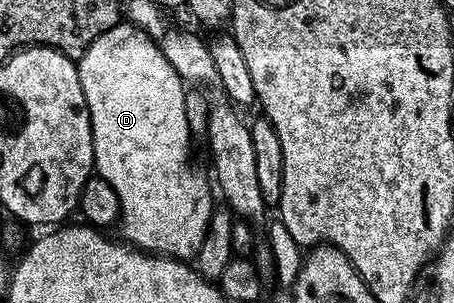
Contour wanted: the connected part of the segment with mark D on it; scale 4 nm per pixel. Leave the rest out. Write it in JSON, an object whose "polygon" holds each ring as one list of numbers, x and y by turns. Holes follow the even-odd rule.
{"polygon":[[120,22,117,26,105,30,105,34,97,37,83,51,83,55,78,57,77,67,79,69,79,77,81,78,81,86,85,90,85,102,89,106,89,114,91,115,93,150,95,151,94,171,98,175,103,176,105,182,109,182,113,186,113,190,117,190,119,220,121,221,121,225,123,224,124,237,122,236,122,239,128,245,140,250,146,250,152,254,170,256,172,258,190,257,201,246,201,242,205,242,207,223,212,212,215,211,217,204,216,201,211,201,213,184,209,179,208,173,206,171,204,171,205,173,198,172,193,165,187,164,187,159,191,156,191,124,187,121,189,110,185,106,185,81,179,77,177,70,173,70,173,66,169,66,169,62,165,58,163,51,159,49,158,43,130,22],[115,168,123,168,123,180,118,180,115,177]]}

